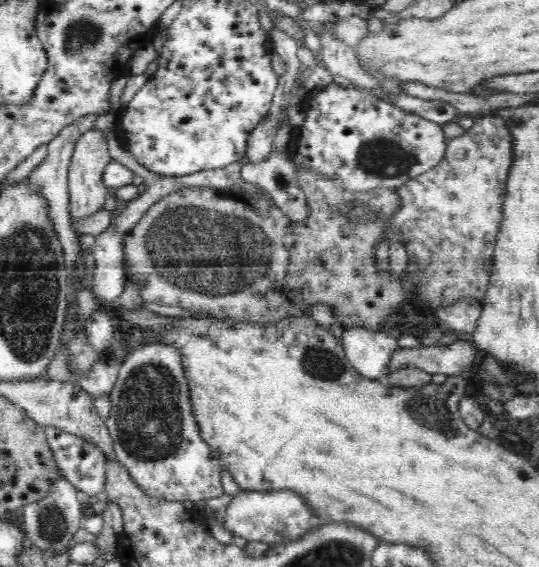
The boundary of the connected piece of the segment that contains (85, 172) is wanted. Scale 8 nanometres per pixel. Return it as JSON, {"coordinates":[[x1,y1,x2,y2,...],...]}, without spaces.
{"coordinates":[[98,129,84,132,75,143,68,168,69,216,73,220,77,220,81,216,89,216,105,204,105,193,108,188,103,185,101,178,103,178,105,167,112,159,108,146,105,133]]}

